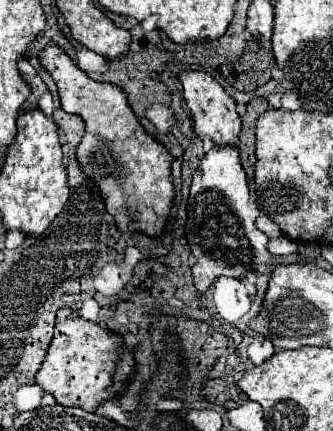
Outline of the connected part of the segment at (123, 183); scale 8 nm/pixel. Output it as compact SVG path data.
M48 44L38 58L58 86L62 110L78 114L86 124L86 132L76 148L76 160L84 176L100 190L104 206L116 220L118 230L128 234L142 232L150 238L160 238L174 200L170 152L146 134L134 116L124 90L114 84L88 78L88 74L82 72L78 64L56 44Z

